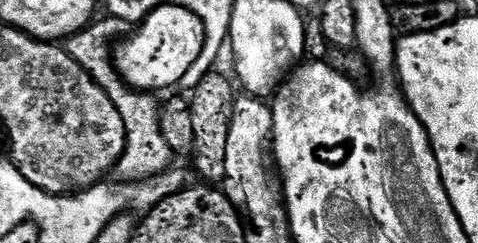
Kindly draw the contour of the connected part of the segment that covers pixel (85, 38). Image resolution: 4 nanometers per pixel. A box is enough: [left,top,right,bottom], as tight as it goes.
[64,16,174,182]

